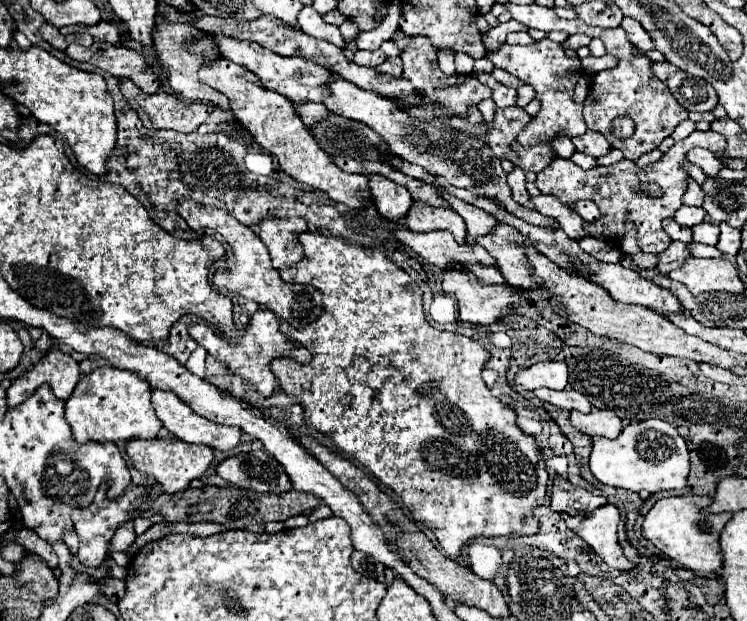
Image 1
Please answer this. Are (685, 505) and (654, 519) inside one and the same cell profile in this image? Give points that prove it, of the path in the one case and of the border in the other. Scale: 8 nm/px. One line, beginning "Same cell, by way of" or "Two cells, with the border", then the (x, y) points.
Same cell, by way of (673, 519)

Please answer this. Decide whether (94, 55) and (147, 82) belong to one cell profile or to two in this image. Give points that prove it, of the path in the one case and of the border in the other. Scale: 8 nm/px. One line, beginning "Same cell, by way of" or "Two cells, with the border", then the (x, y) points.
Same cell, by way of (116, 68), (134, 72)

